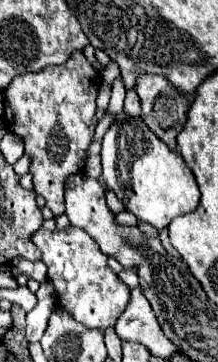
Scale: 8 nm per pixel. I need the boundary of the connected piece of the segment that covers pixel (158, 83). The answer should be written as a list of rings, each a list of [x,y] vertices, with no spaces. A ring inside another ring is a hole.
[[[142,75],[138,79],[136,93],[142,103],[142,121],[172,151],[178,151],[176,135],[184,129],[190,107],[188,99],[160,75]]]

